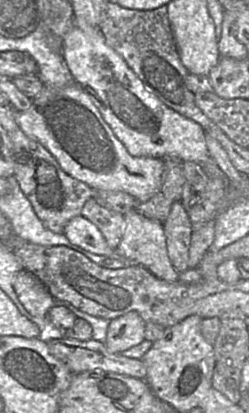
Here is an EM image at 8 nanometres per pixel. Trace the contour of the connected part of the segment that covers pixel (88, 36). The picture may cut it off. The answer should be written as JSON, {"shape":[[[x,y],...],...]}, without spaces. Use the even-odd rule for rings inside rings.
{"shape":[[[75,25],[62,39],[62,55],[75,82],[88,93],[131,156],[174,158],[200,165],[209,159],[206,133],[201,125],[167,107],[149,92],[125,60],[107,45],[99,28]]]}

